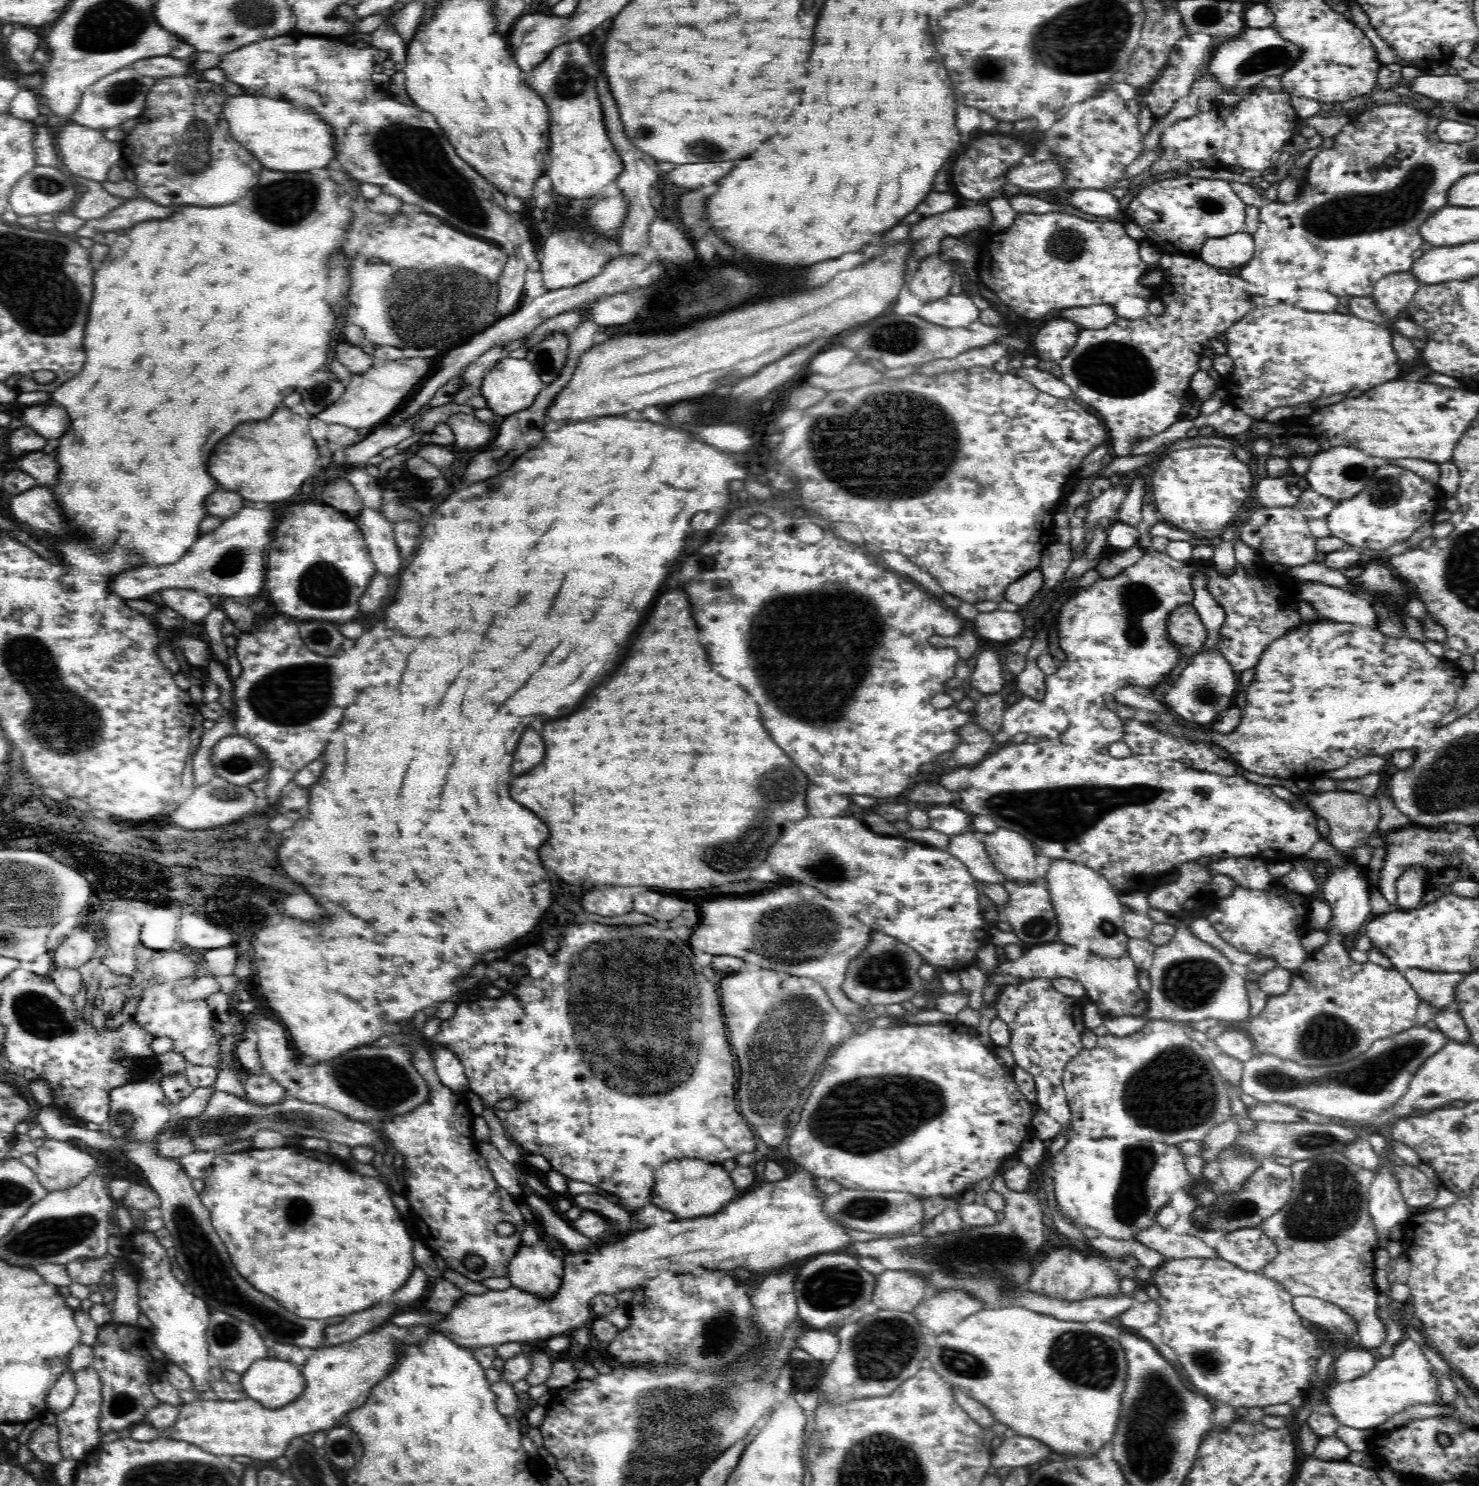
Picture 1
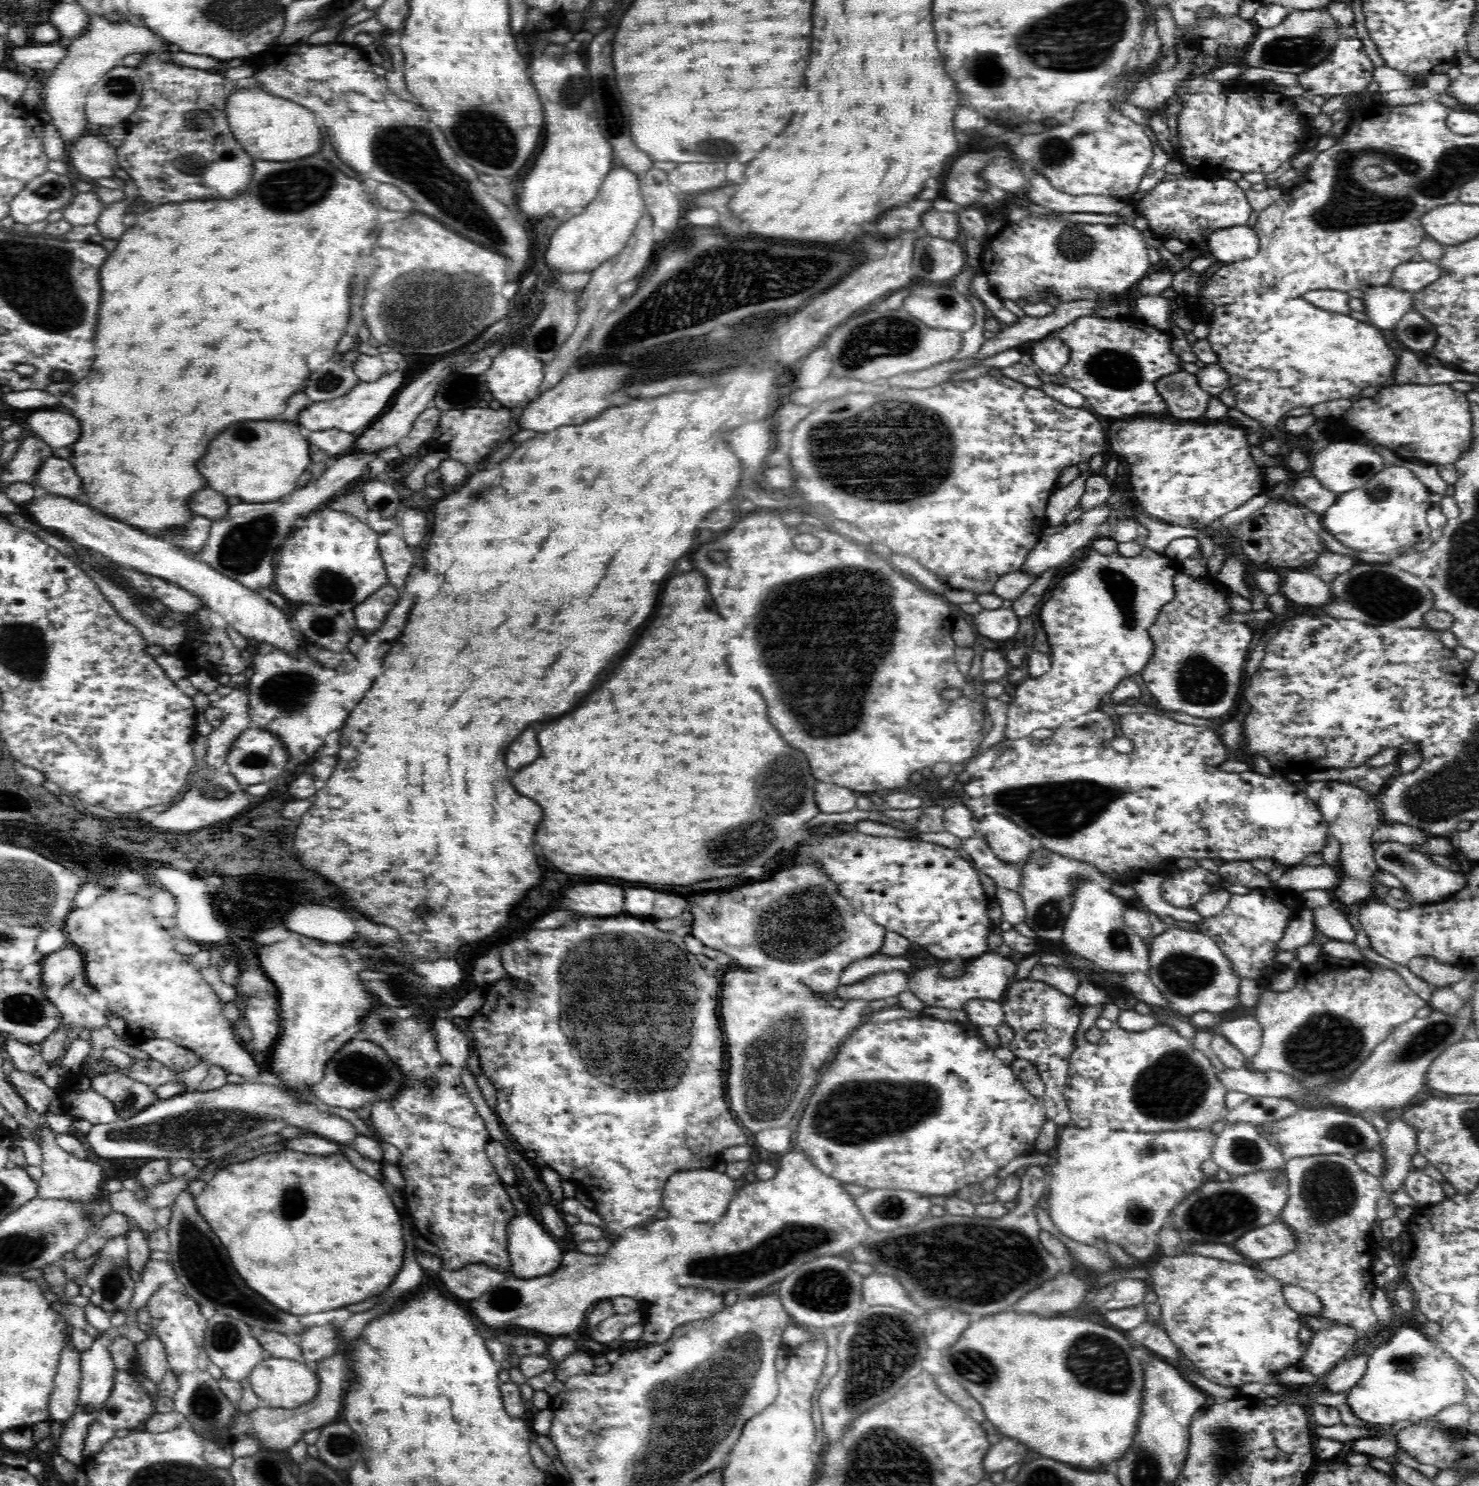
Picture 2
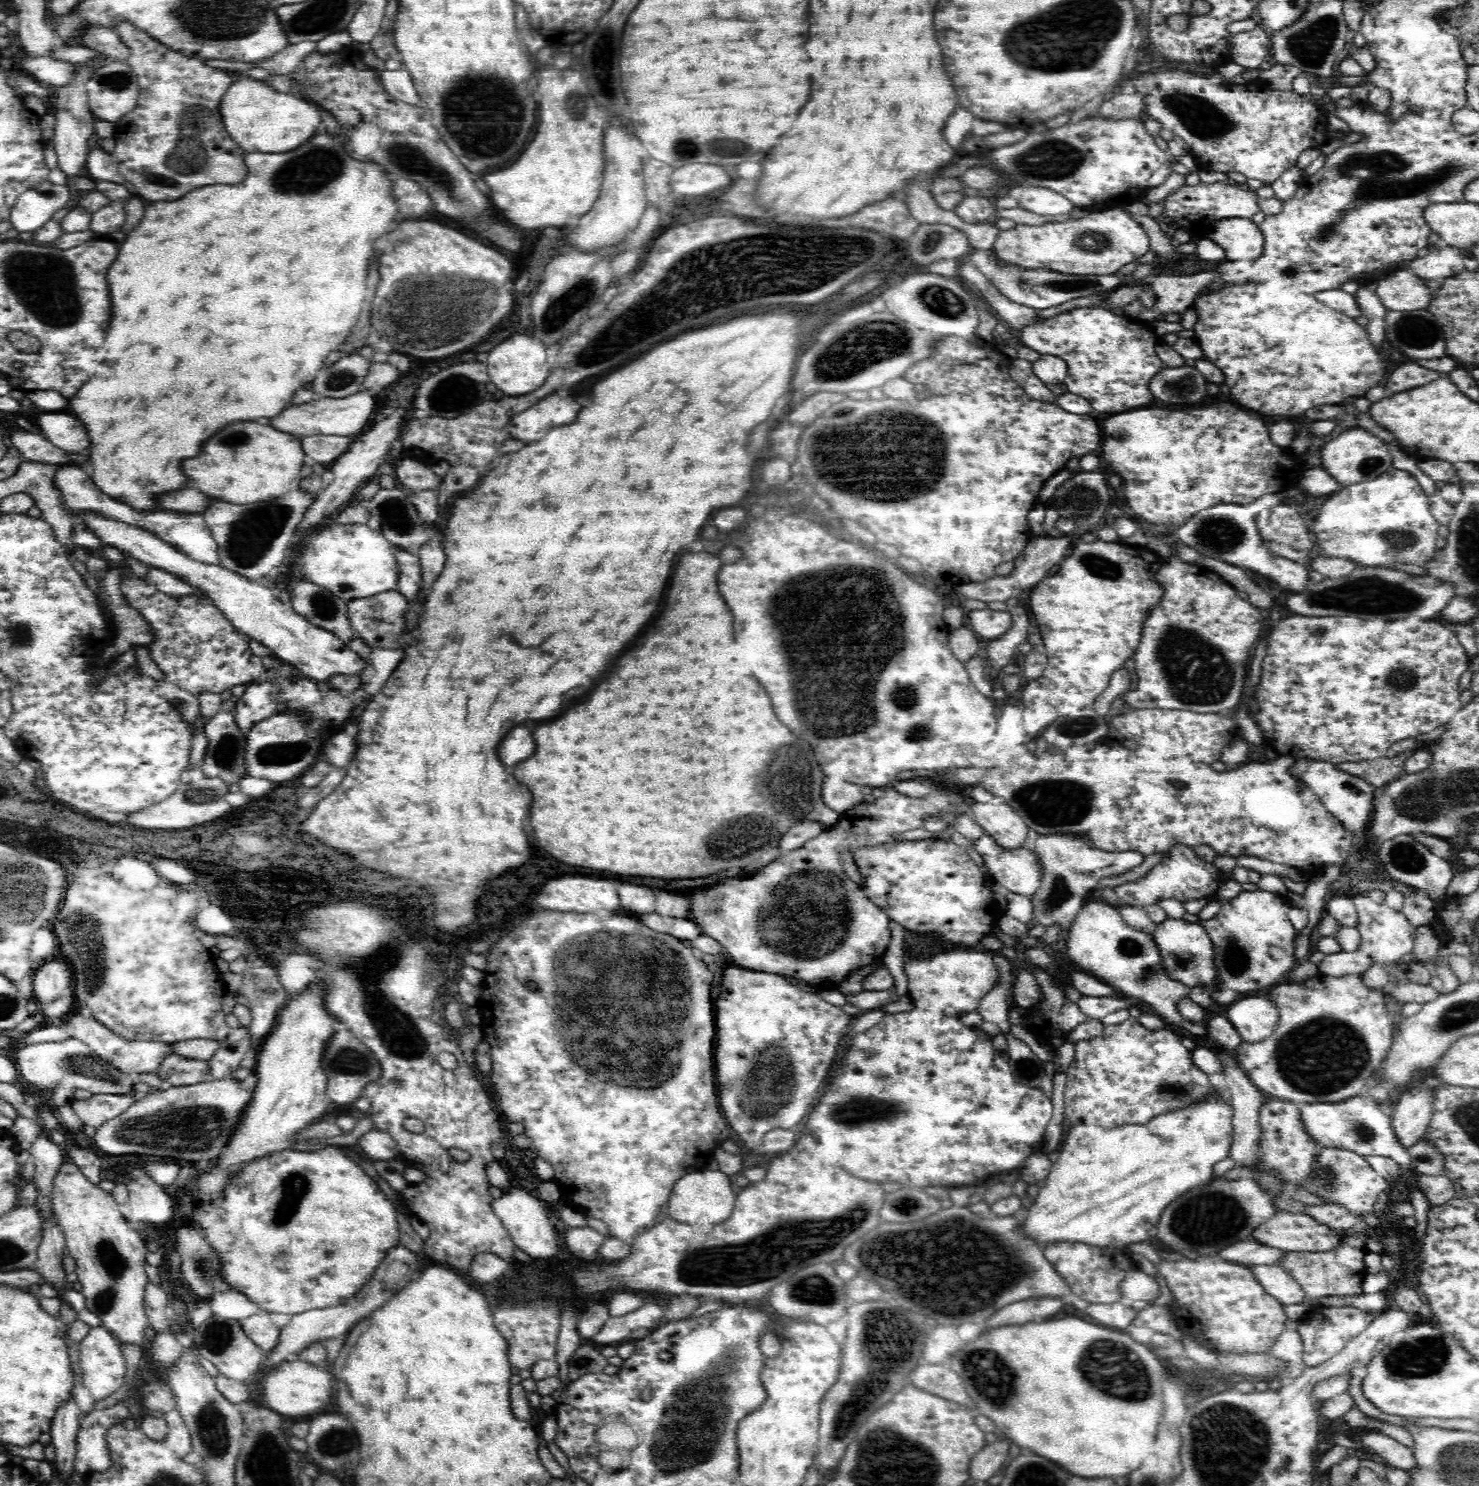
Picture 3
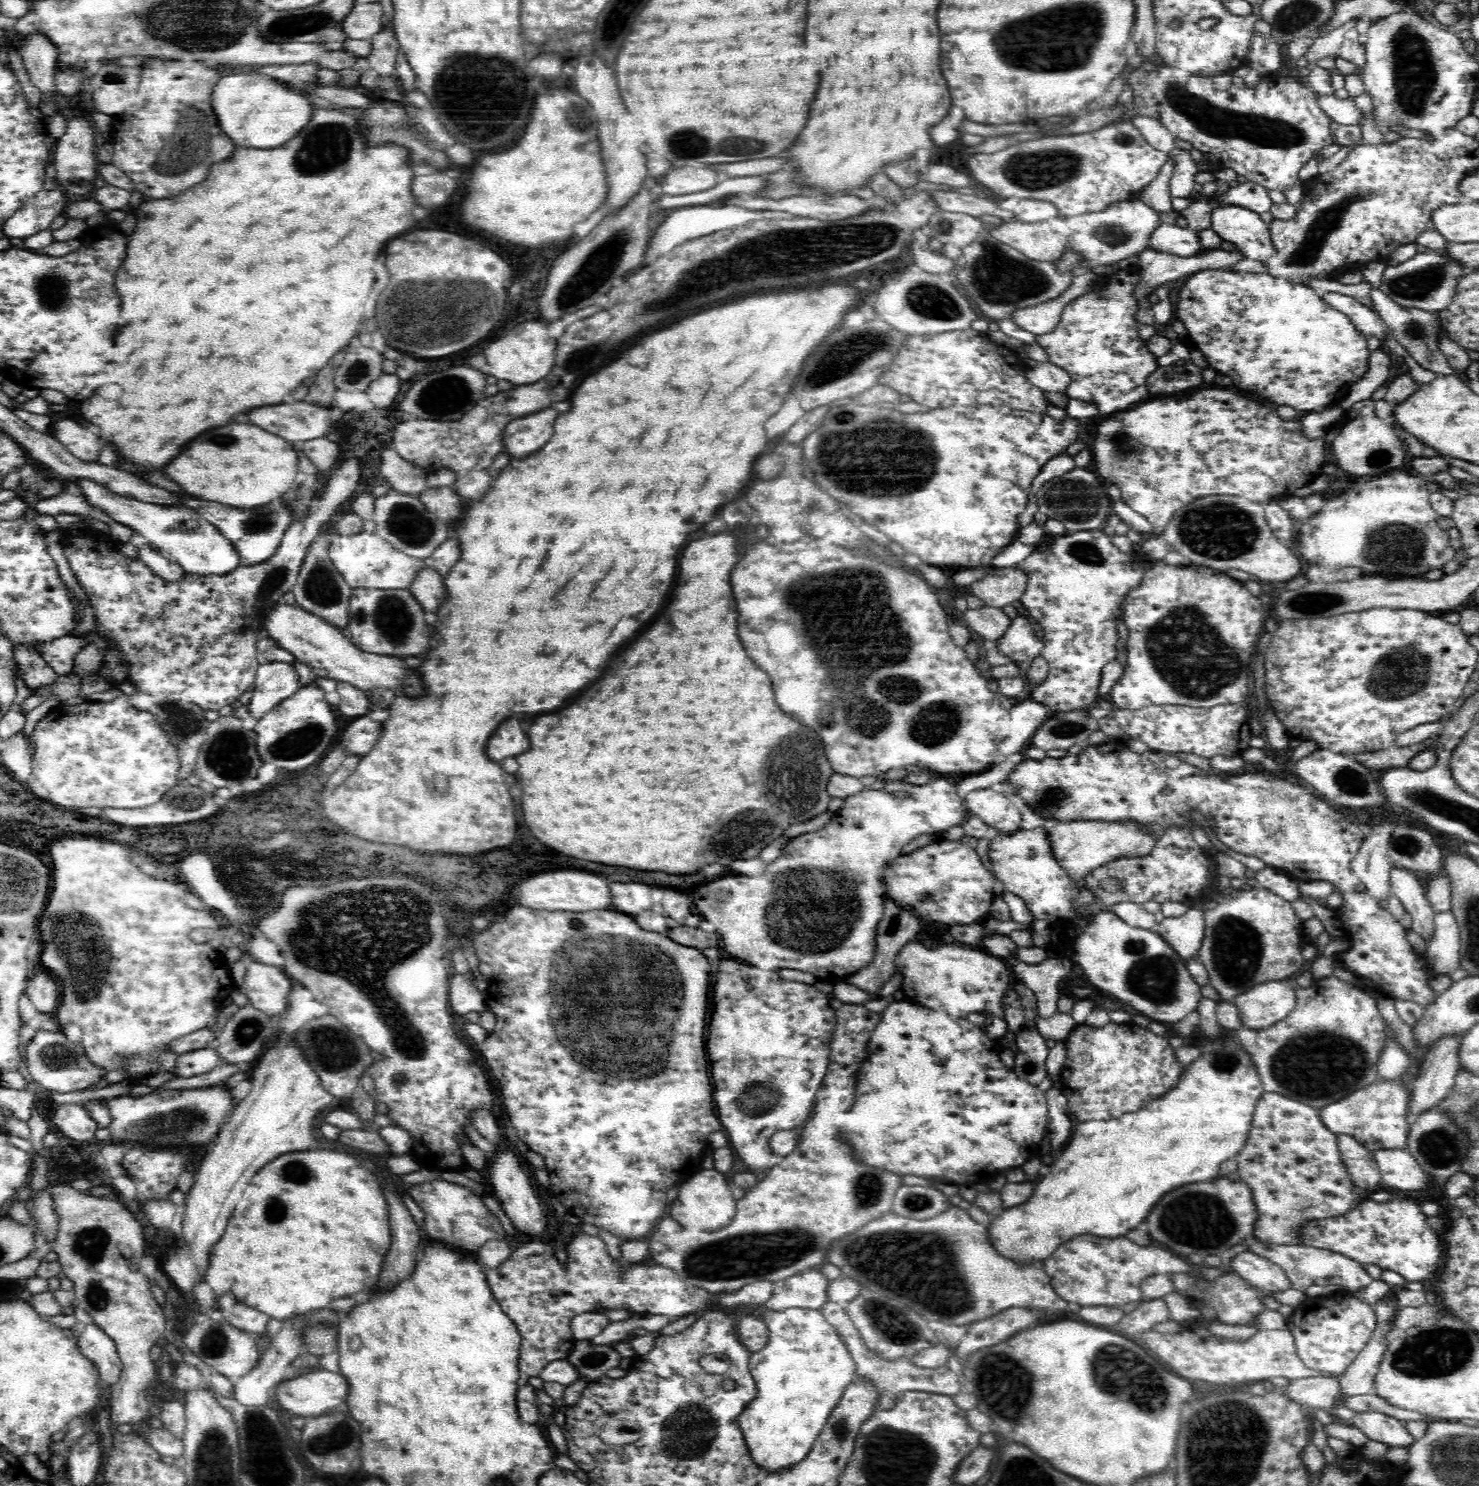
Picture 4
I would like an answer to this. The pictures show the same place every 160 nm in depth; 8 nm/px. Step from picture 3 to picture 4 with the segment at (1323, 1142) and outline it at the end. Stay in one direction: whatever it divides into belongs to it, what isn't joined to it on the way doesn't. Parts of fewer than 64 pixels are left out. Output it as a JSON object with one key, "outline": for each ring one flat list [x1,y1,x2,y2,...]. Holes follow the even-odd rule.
{"outline":[[1400,1079,1396,1081,1380,1080,1377,1083,1355,1090,1338,1102,1330,1102,1319,1109,1320,1119,1326,1128,1337,1136,1352,1136,1366,1149,1372,1152,1382,1149,1404,1149,1411,1123,1408,1122,1408,1104,1410,1104,1410,1083]]}

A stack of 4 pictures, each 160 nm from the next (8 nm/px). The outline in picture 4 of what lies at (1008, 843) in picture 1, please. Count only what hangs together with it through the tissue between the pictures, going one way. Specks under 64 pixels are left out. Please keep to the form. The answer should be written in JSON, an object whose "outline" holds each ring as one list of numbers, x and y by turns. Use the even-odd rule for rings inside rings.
{"outline":[[992,788,972,790,964,802,969,814,978,815,996,832,1013,833,1022,828,1021,813,1015,804]]}

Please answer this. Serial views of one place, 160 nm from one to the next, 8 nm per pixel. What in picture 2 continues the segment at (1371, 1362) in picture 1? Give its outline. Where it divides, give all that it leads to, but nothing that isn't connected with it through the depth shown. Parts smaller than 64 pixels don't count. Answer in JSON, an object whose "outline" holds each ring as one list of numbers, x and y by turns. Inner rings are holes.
{"outline":[[1356,1355,1352,1360,1340,1360,1334,1368,1329,1371,1324,1381,1325,1390,1328,1392,1349,1391,1363,1378,1368,1368,1369,1355]]}

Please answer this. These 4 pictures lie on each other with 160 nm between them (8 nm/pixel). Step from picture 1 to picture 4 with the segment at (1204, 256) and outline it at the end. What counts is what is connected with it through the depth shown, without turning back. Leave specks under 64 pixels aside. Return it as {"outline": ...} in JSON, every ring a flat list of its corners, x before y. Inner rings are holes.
{"outline":[[1238,205,1215,206,1211,229,1221,239,1234,244,1235,250,1246,259,1264,262,1276,255,1269,225,1264,223,1260,213]]}

